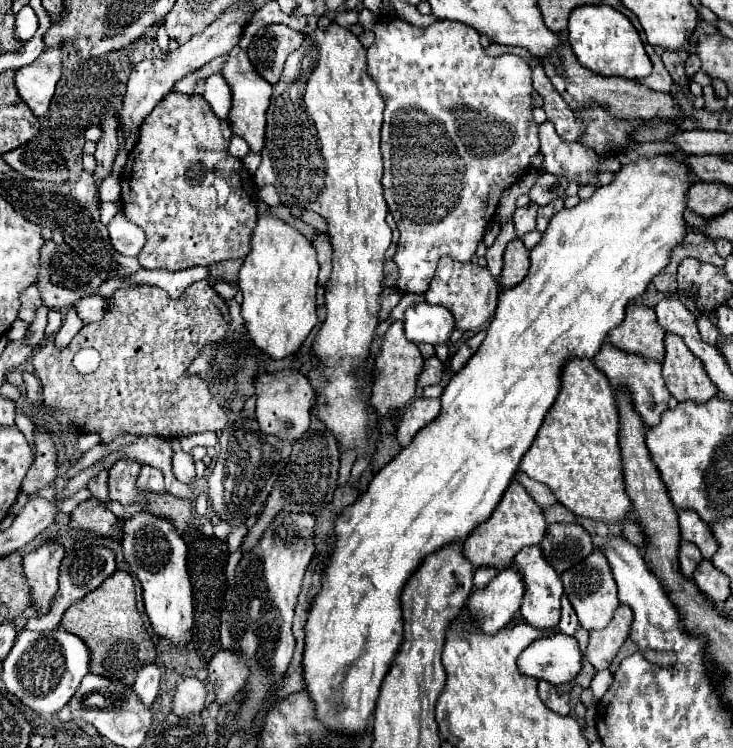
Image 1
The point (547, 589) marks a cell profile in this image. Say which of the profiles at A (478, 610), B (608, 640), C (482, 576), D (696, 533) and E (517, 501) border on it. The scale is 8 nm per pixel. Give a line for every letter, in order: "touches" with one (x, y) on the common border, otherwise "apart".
A: touches (524, 584)
B: apart
C: apart
D: apart
E: touches (523, 548)

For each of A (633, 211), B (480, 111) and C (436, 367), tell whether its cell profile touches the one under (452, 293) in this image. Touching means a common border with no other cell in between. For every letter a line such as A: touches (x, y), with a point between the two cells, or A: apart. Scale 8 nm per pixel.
A: touches (496, 304)
B: touches (437, 267)
C: apart

